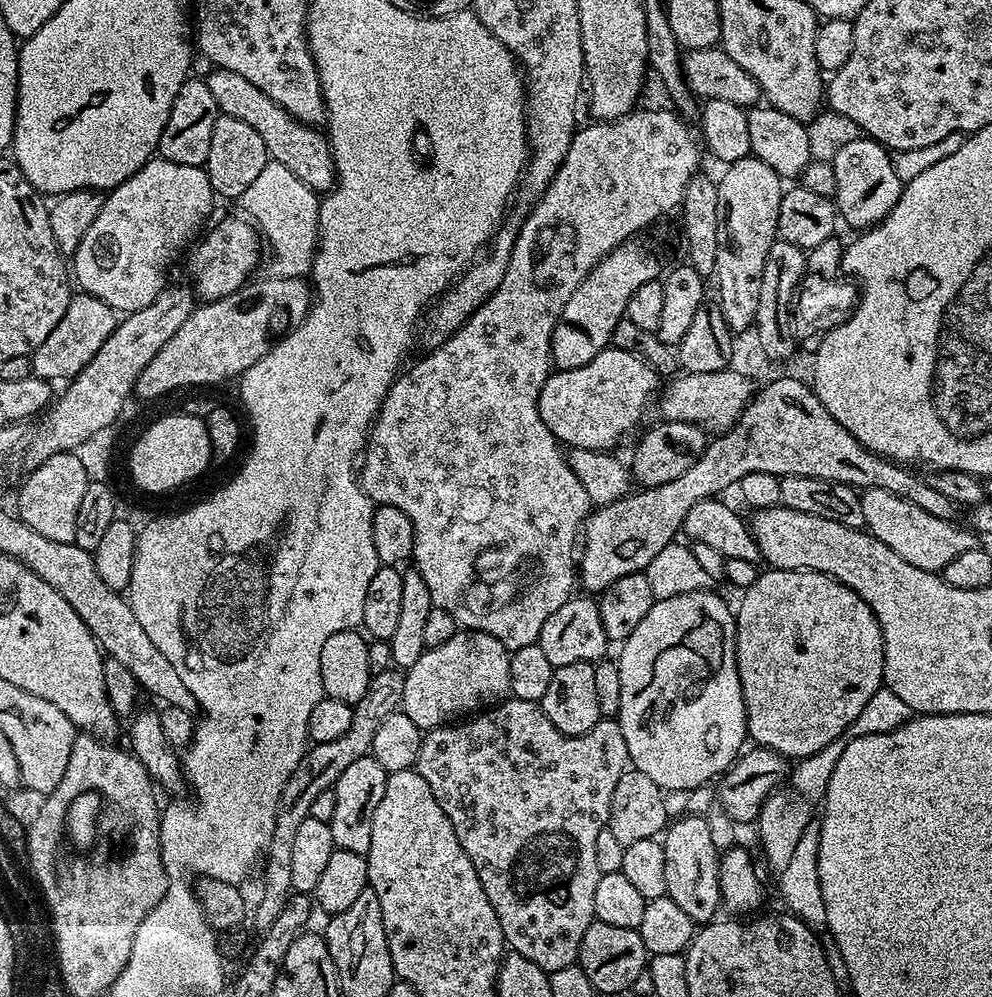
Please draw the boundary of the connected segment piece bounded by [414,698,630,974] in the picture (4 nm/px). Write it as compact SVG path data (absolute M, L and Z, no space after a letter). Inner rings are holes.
M508 698L463 722L453 722L443 728L433 728L423 733L414 767L418 774L422 774L422 778L426 778L426 782L430 782L430 790L434 790L438 806L442 806L446 818L450 818L454 834L458 834L458 842L462 842L462 850L466 850L482 882L482 890L486 890L486 898L490 898L490 906L494 906L494 914L498 914L505 945L511 951L522 954L522 958L530 958L534 966L549 974L579 961L582 934L586 934L586 930L596 919L594 890L598 887L602 873L598 870L598 861L594 858L594 841L607 825L610 798L614 798L614 786L618 786L618 778L622 778L629 764L626 738L622 738L619 719L601 718L586 734L563 736L534 700Z

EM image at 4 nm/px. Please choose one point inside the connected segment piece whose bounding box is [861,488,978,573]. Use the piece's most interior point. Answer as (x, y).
(925, 541)

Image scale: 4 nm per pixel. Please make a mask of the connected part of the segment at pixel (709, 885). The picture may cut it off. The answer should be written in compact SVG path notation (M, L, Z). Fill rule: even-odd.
M684 816L681 820L673 819L662 836L666 854L666 895L672 899L674 906L682 906L685 914L690 914L693 925L703 926L717 919L721 911L720 899L720 856L716 844L712 841L712 828L700 816Z

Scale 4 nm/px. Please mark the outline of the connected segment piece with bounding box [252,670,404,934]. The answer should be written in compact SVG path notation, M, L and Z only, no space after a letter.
M389 670L372 677L372 681L366 686L366 694L357 704L352 705L352 717L350 718L350 730L342 734L342 738L334 738L334 742L322 742L321 744L312 744L305 751L304 757L298 762L298 766L290 774L290 778L284 783L284 789L280 795L280 800L276 804L276 817L274 818L274 834L270 834L267 849L262 857L262 868L264 864L264 889L260 892L260 901L256 904L256 913L252 916L252 924L257 928L257 933L263 934L274 926L274 918L282 914L282 910L288 904L289 896L293 895L292 883L290 882L291 851L294 846L294 837L298 831L298 826L306 822L310 816L310 805L314 803L314 798L318 794L335 788L338 778L342 778L342 773L349 768L353 762L358 762L358 758L369 755L374 742L374 734L378 726L382 726L382 721L401 707L404 699L404 672L400 670Z

